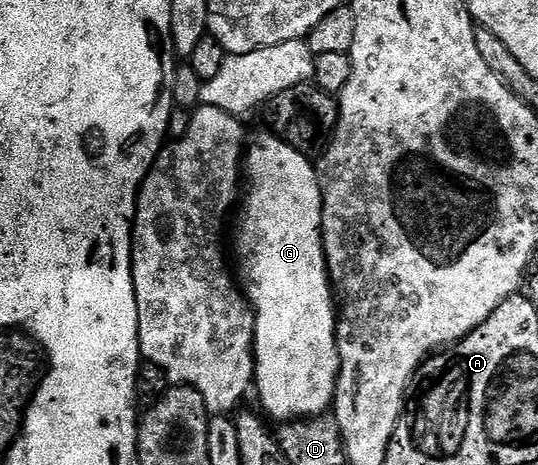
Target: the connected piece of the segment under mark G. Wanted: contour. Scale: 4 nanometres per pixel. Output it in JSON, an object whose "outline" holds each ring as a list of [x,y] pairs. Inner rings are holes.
{"outline":[[[265,132],[246,150],[246,193],[242,198],[242,206],[243,202],[244,211],[240,214],[240,227],[236,230],[236,258],[240,261],[238,278],[243,293],[256,313],[255,393],[260,393],[260,402],[265,410],[263,413],[269,419],[277,418],[280,424],[323,415],[327,411],[324,409],[333,405],[340,371],[340,353],[336,343],[338,306],[334,301],[334,287],[324,259],[324,205],[320,178],[309,155],[298,152],[275,134]]]}

